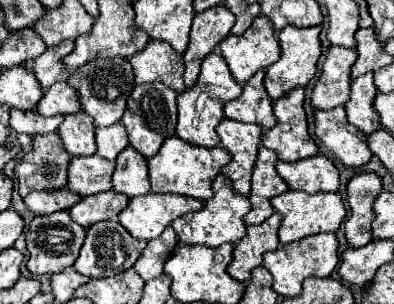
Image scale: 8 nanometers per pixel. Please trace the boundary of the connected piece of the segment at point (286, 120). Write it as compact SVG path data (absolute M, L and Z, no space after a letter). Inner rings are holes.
M294 88L290 94L276 100L274 102L274 112L276 112L278 124L274 128L266 130L266 134L262 136L262 146L274 150L280 160L290 158L290 160L284 160L284 162L316 156L318 146L314 144L314 140L308 134L308 120L306 120L306 112L304 112L304 88Z

